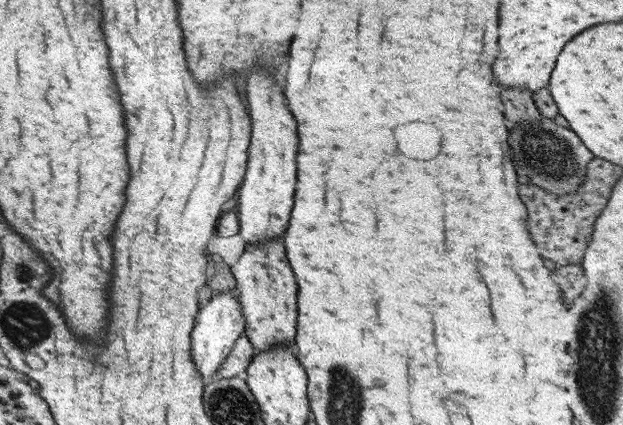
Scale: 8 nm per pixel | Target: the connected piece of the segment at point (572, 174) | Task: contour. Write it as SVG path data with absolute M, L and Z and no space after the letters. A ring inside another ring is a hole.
M541 118L537 124L509 127L509 146L513 150L513 162L520 183L533 182L557 195L569 195L579 189L585 179L585 166L593 154L581 144L579 136L569 128L561 128L553 118Z

